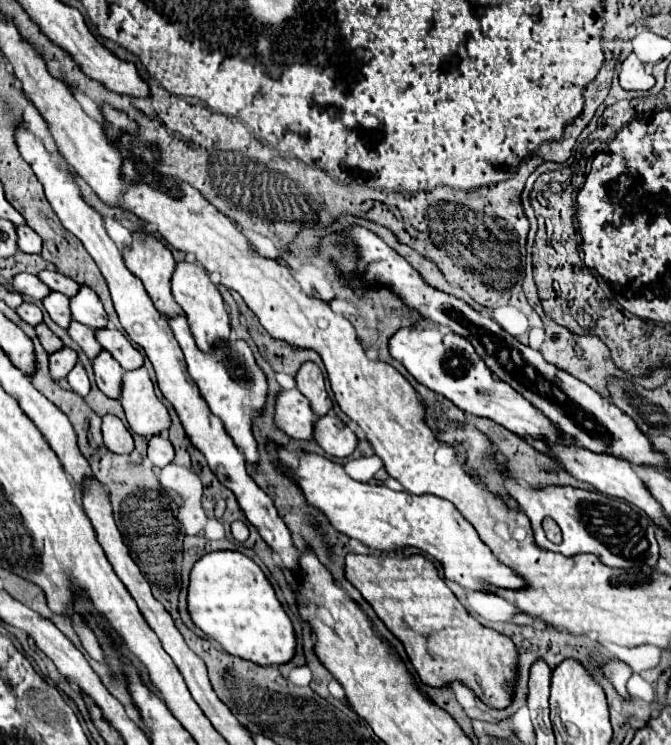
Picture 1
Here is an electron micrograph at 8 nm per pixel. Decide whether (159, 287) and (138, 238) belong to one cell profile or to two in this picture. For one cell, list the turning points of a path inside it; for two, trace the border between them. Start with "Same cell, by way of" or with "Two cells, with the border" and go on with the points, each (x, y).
Same cell, by way of (145, 265)

